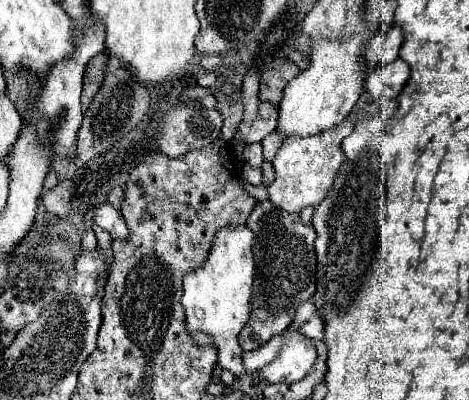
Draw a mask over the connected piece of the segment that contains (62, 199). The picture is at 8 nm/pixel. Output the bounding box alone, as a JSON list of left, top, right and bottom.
[41,180,71,216]

